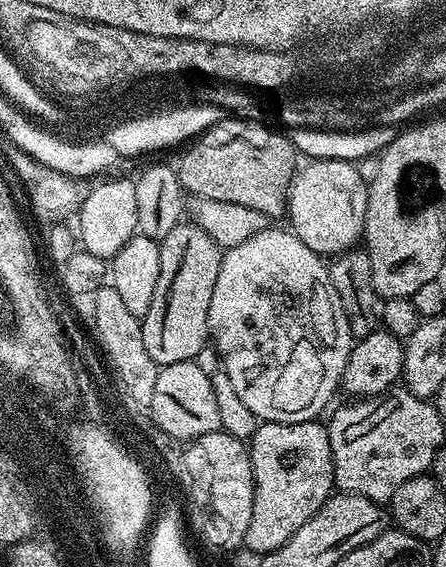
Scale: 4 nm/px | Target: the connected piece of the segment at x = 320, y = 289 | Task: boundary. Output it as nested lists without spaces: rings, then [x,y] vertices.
[[[271,226],[253,234],[253,238],[241,242],[241,246],[233,246],[223,252],[221,270],[217,270],[217,286],[213,286],[213,298],[209,302],[207,331],[210,343],[212,345],[215,343],[215,348],[219,351],[220,358],[223,359],[222,371],[229,374],[229,382],[233,382],[238,396],[245,401],[245,406],[249,406],[249,410],[253,410],[253,414],[259,416],[260,421],[269,424],[296,424],[306,420],[315,420],[318,412],[334,398],[335,391],[337,393],[340,391],[343,367],[354,348],[355,341],[348,316],[341,304],[339,294],[331,282],[326,261],[315,251],[310,250],[309,246],[301,242],[293,232],[286,229],[284,231],[274,230],[274,227]]]

